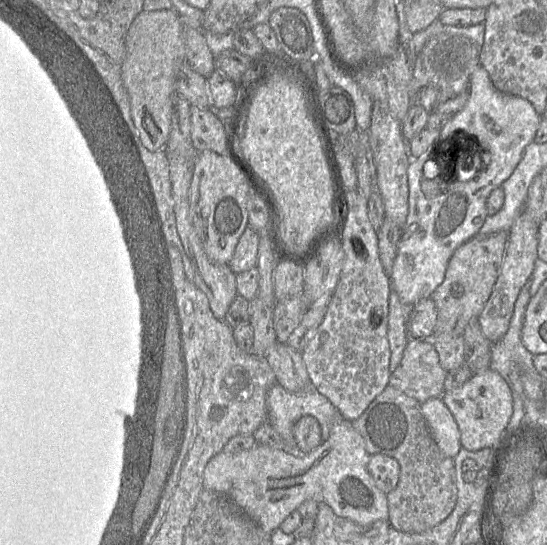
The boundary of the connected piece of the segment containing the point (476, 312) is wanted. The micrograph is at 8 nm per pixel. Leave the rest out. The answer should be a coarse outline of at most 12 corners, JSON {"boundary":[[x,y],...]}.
{"boundary":[[508,232],[454,251],[430,297],[433,337],[463,335],[498,279]]}

